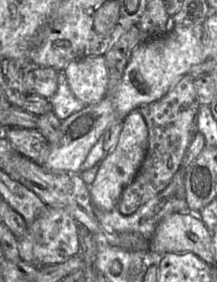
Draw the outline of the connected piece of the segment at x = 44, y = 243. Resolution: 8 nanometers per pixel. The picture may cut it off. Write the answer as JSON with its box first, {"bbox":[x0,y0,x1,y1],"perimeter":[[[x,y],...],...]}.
{"bbox":[28,206,79,265],"perimeter":[[[46,206],[28,226],[28,232],[32,235],[33,254],[39,265],[62,263],[79,253],[78,223],[62,208]]]}

